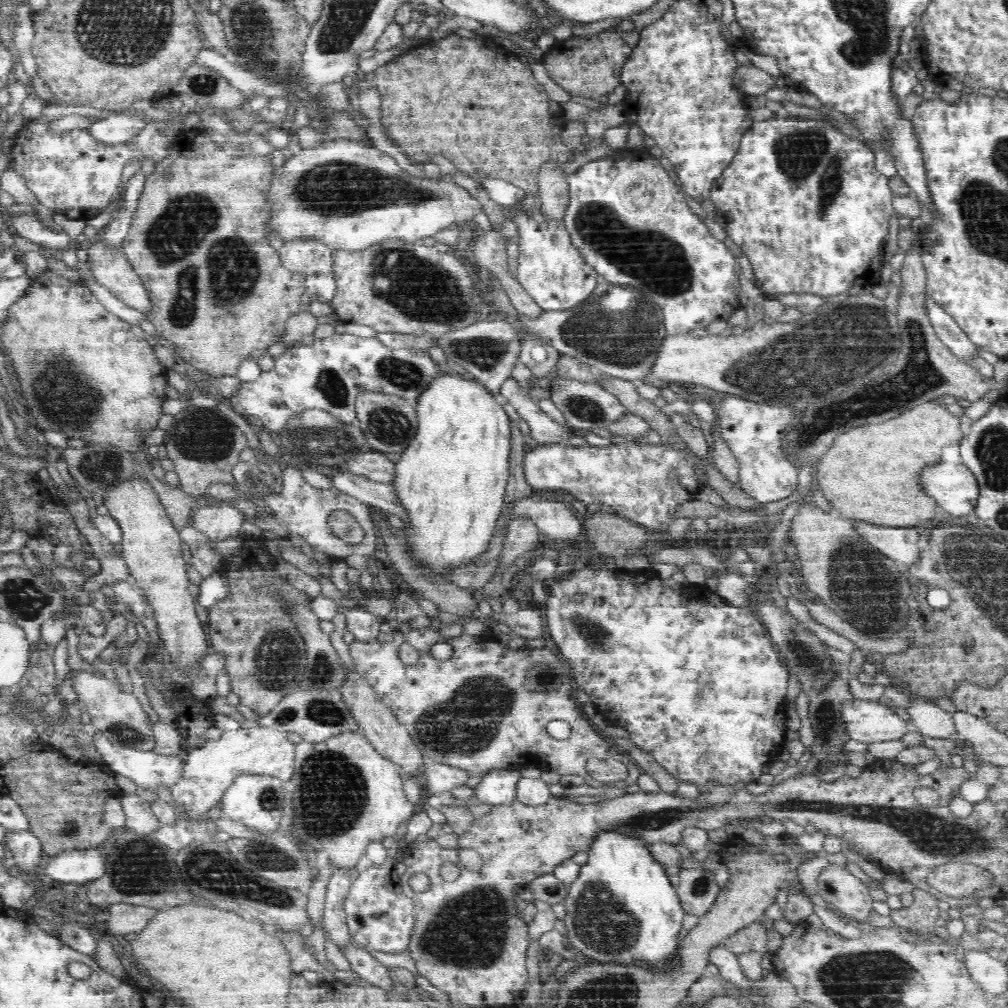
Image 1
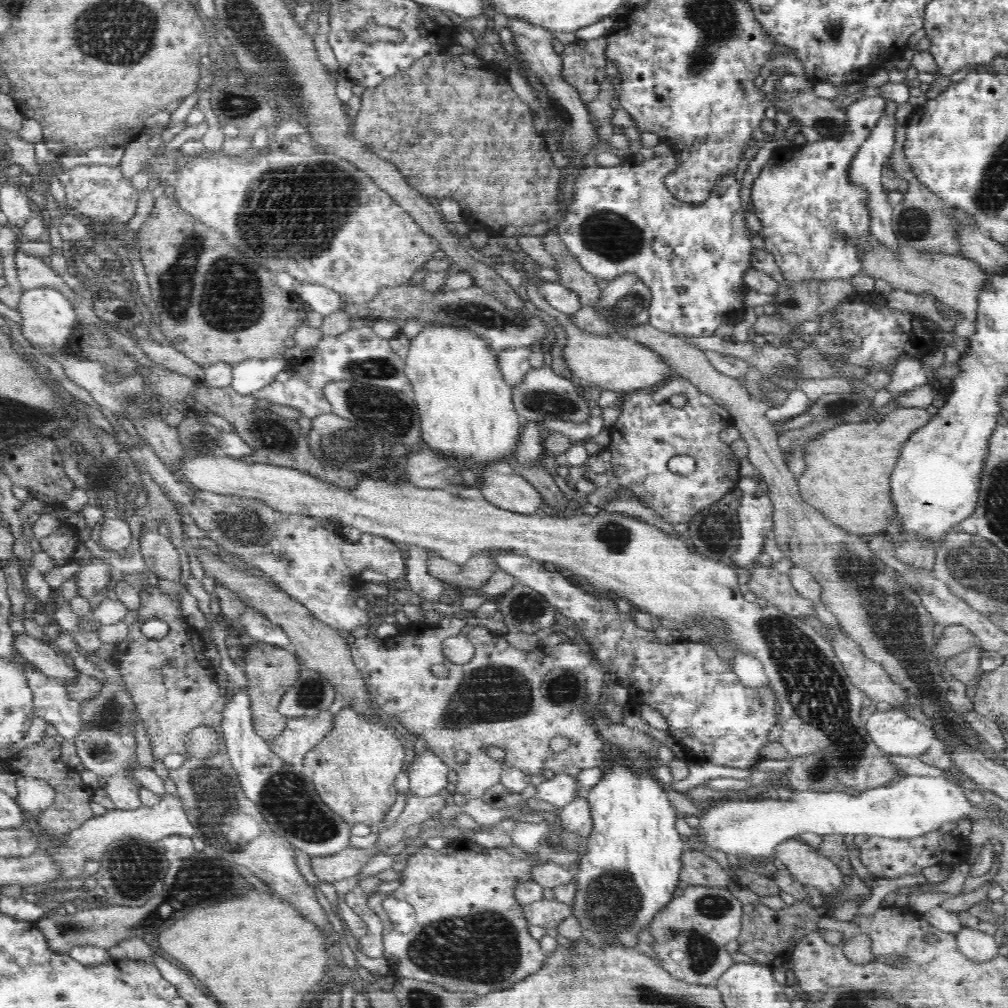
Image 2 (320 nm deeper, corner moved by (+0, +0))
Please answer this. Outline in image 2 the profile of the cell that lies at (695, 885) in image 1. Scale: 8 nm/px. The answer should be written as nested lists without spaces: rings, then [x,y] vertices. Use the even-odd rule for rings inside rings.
[[[689,885],[683,890],[681,896],[673,898],[662,912],[656,914],[651,929],[648,930],[654,938],[651,946],[659,965],[674,978],[683,979],[684,982],[715,985],[716,980],[733,965],[726,944],[738,939],[741,932],[742,914],[745,909],[742,903],[726,888]]]

